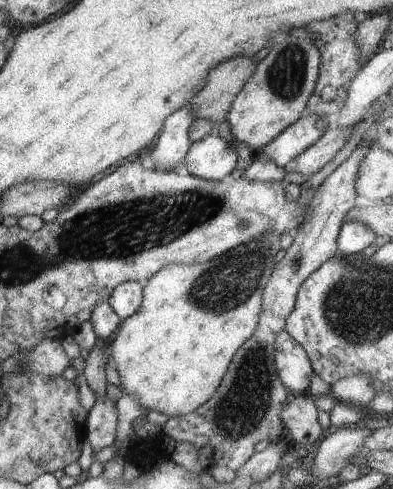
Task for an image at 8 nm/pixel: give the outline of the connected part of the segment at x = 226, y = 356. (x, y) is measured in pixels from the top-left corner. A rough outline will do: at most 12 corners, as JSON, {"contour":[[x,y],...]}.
{"contour":[[265,233],[170,263],[106,343],[119,389],[168,417],[249,339]]}

